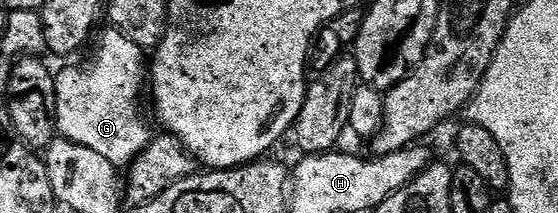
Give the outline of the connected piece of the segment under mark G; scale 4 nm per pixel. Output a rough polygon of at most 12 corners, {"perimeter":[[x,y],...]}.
{"perimeter":[[117,28],[55,73],[58,136],[127,167],[150,145],[144,50]]}

